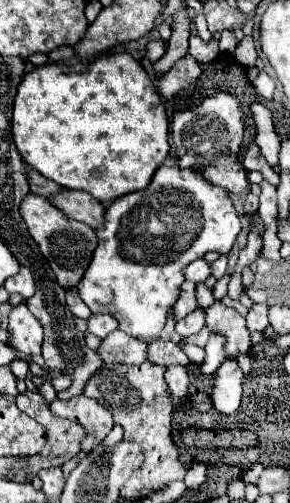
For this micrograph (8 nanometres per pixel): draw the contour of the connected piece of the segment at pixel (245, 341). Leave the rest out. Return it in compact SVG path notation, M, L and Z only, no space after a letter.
M214 302L210 308L206 308L206 328L224 336L224 352L228 360L238 360L240 354L250 354L250 331L244 326L244 316L236 308Z

